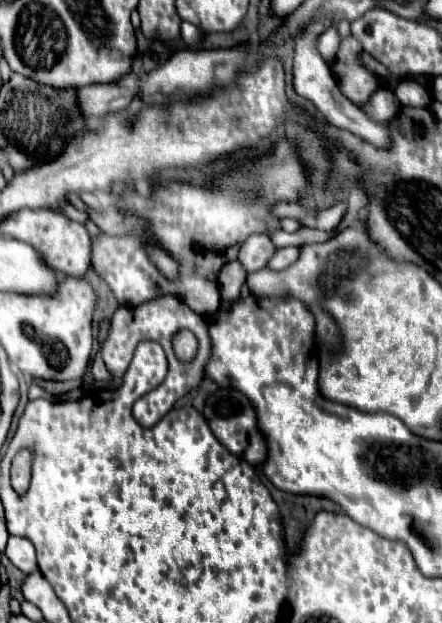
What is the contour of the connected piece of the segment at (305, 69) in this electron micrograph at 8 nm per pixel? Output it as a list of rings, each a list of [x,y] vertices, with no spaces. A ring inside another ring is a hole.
[[[309,18],[307,22],[299,24],[299,32],[295,34],[293,42],[295,42],[295,60],[293,60],[293,88],[301,98],[307,98],[309,102],[315,104],[315,108],[327,118],[329,124],[333,124],[339,130],[347,130],[355,136],[359,136],[361,140],[373,144],[375,148],[381,150],[389,150],[393,144],[391,132],[387,128],[385,122],[375,122],[371,120],[367,114],[363,114],[359,108],[355,108],[353,104],[345,102],[343,96],[337,90],[337,84],[333,84],[333,78],[329,74],[329,66],[325,64],[325,60],[319,56],[317,52],[317,40],[319,36],[331,26],[331,20],[327,18]]]

